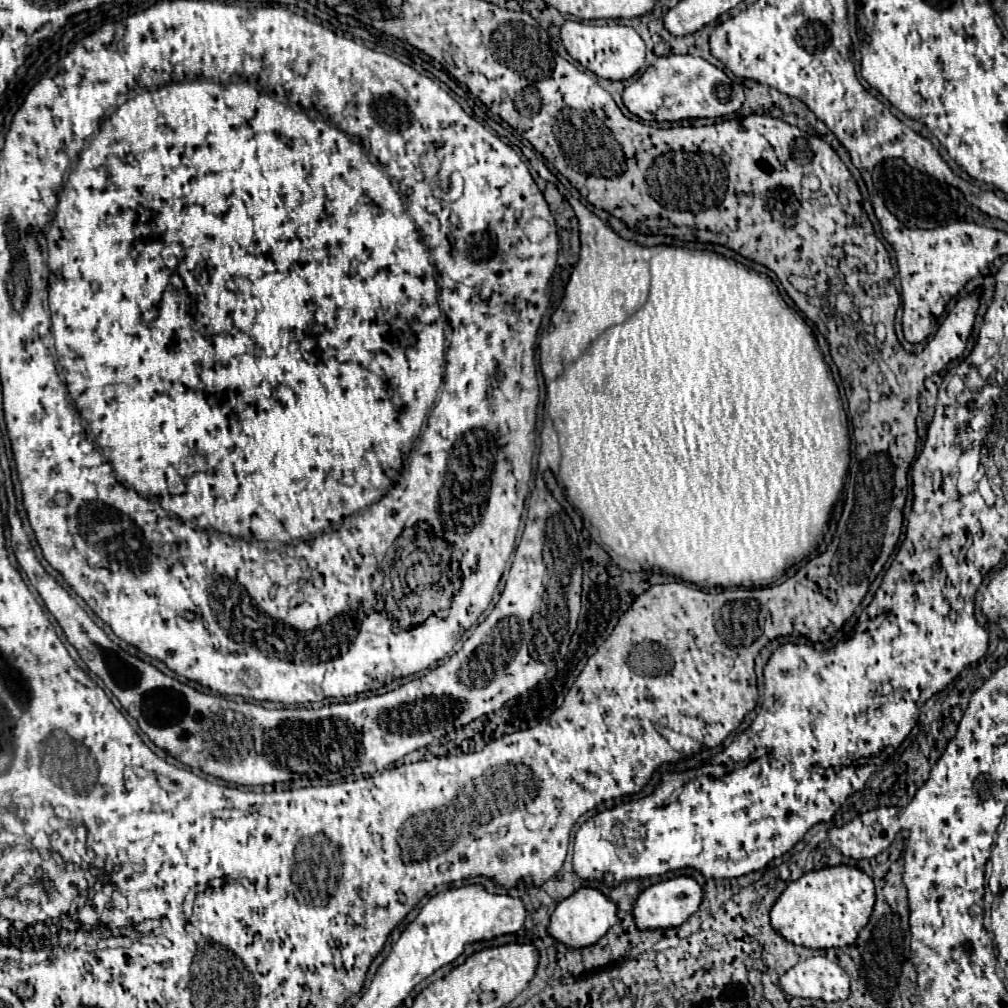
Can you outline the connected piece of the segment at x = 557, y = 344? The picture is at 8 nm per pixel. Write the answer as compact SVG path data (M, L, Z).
M567 197L577 219L581 233L581 253L565 295L551 317L549 327L539 343L539 367L547 381L561 375L563 365L577 359L581 351L605 329L623 323L637 313L649 295L649 249L619 237L605 221L589 211L579 199Z

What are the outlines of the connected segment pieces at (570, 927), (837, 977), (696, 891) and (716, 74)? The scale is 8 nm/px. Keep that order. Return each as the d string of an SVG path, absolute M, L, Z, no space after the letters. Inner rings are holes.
M579 889L555 907L547 931L553 939L557 939L569 949L583 949L595 945L609 931L609 927L615 925L615 919L617 919L617 907L611 899L607 899L597 889Z
M809 957L779 977L779 987L791 997L843 1001L849 997L849 977L825 957Z
M675 877L661 881L657 885L651 885L645 889L639 899L633 905L633 921L637 929L649 931L649 929L671 929L683 925L699 907L703 899L703 889L689 877Z
M693 55L657 57L655 63L623 91L623 103L633 115L657 123L731 115L741 109L743 101L745 93L739 83L731 81L723 69Z

